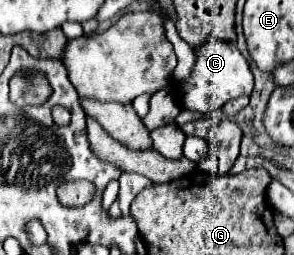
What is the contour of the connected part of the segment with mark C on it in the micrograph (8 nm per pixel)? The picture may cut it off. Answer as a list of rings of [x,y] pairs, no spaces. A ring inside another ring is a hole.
[[[207,37],[205,43],[193,51],[195,51],[195,65],[191,69],[191,75],[185,81],[177,83],[177,87],[173,87],[173,79],[169,81],[171,93],[175,97],[179,95],[177,99],[183,109],[197,111],[197,113],[211,113],[211,111],[221,109],[229,99],[251,94],[254,87],[254,77],[249,71],[249,63],[245,61],[245,57],[239,53],[239,49],[233,43],[225,43],[221,39]],[[233,77],[243,77],[239,87],[235,85],[237,81]]]

